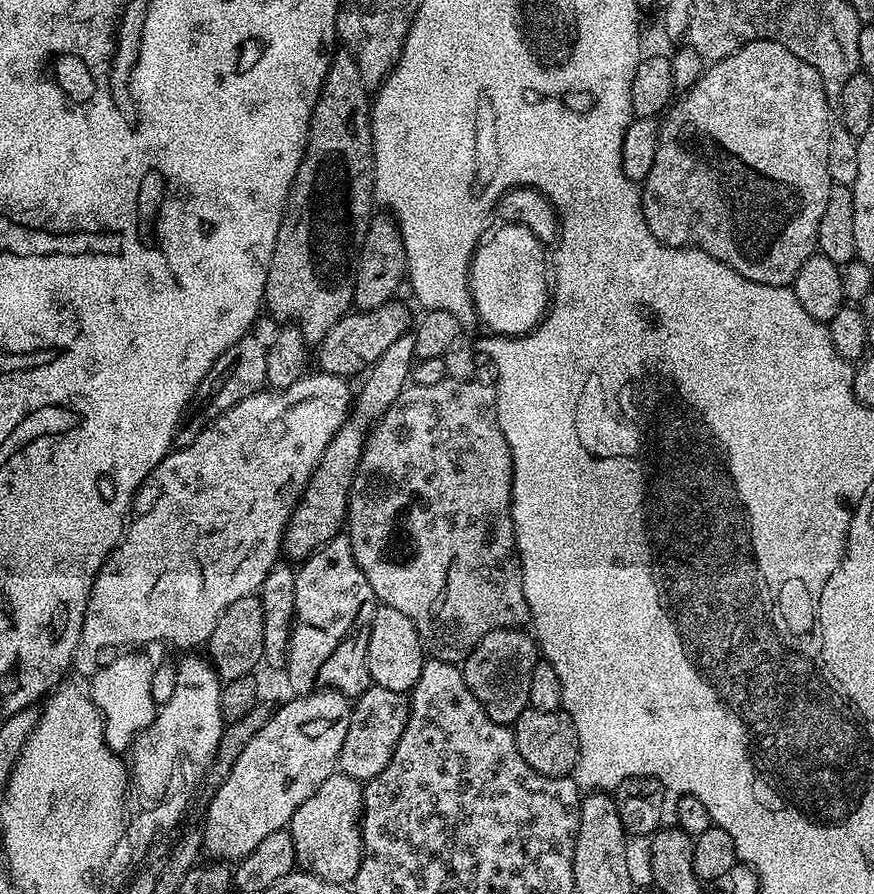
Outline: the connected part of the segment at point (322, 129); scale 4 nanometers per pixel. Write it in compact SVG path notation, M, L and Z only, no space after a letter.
M338 50L333 53L332 62L327 70L327 76L324 79L318 102L312 111L311 124L308 127L307 146L304 148L302 162L299 164L298 172L291 186L291 194L288 196L287 206L284 209L284 221L280 223L278 238L276 239L274 254L268 267L268 277L266 278L266 286L264 287L263 307L266 309L266 312L269 312L276 320L284 320L280 322L295 322L303 334L305 341L318 342L328 333L330 326L338 323L343 316L348 315L350 309L353 307L354 282L356 281L357 270L354 258L359 257L360 247L366 238L366 230L370 226L374 215L372 204L375 205L375 202L375 164L373 162L370 94L362 82L357 62L352 53L347 50Z

